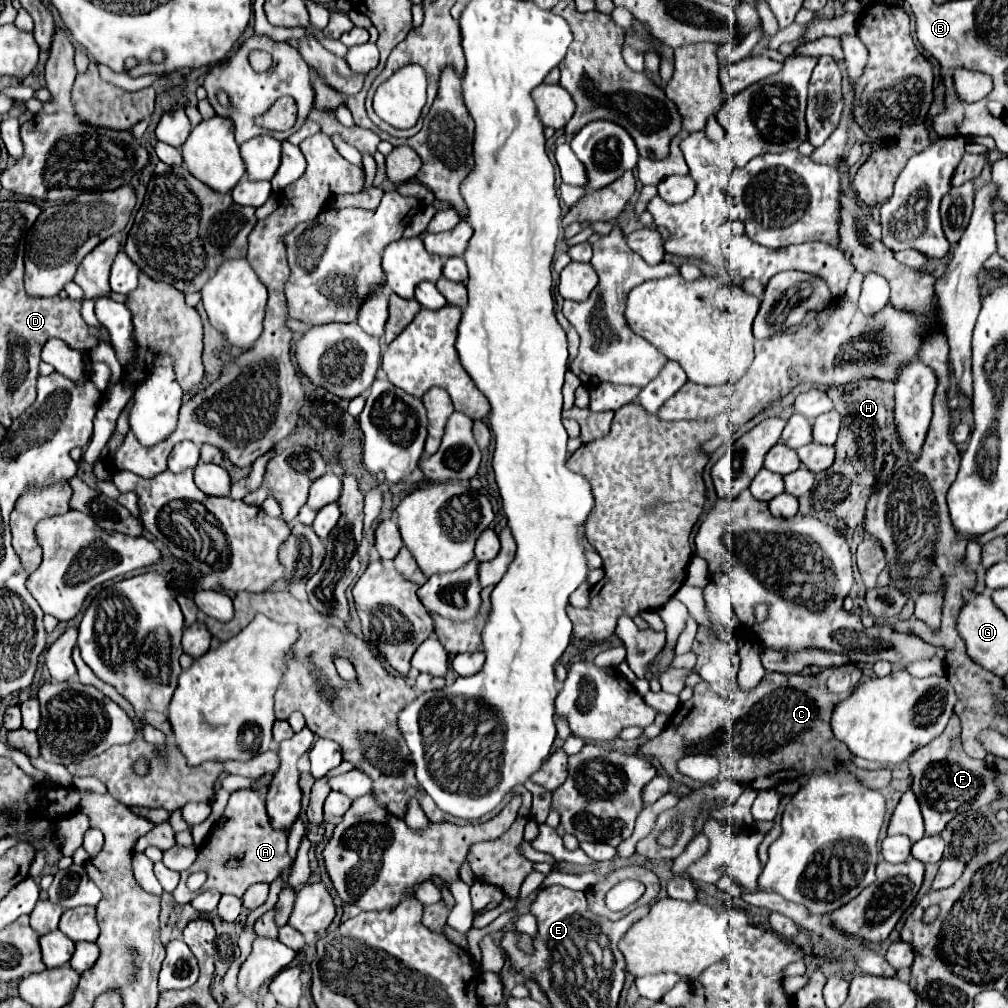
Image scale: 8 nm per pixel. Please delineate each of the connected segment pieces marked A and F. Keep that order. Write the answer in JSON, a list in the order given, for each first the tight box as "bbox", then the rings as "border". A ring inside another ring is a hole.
[{"bbox":[174,790,290,904],"border":[[[254,790],[232,792],[222,818],[216,822],[216,826],[208,834],[208,840],[206,840],[204,848],[200,848],[198,860],[192,864],[192,868],[182,872],[180,884],[174,890],[176,902],[186,904],[186,902],[192,902],[194,896],[198,896],[198,890],[190,892],[186,888],[186,878],[192,872],[206,872],[208,874],[208,880],[202,886],[202,890],[216,888],[222,894],[234,894],[238,898],[242,898],[242,894],[246,892],[246,888],[250,884],[256,884],[256,882],[268,882],[270,884],[270,882],[274,882],[278,878],[278,874],[286,866],[290,866],[290,858],[286,854],[286,844],[288,844],[286,840],[288,840],[286,832],[278,832],[270,826],[270,820],[268,820],[266,808],[264,808],[264,800]],[[228,856],[238,858],[242,862],[240,868],[224,868],[222,858],[228,858]]]},{"bbox":[910,714,998,836],"border":[[[956,714],[950,718],[942,736],[910,756],[910,770],[914,776],[912,790],[920,802],[928,836],[940,834],[956,814],[978,810],[998,796],[994,772],[984,766],[984,760],[974,760],[964,754],[960,744],[960,720]]]}]

